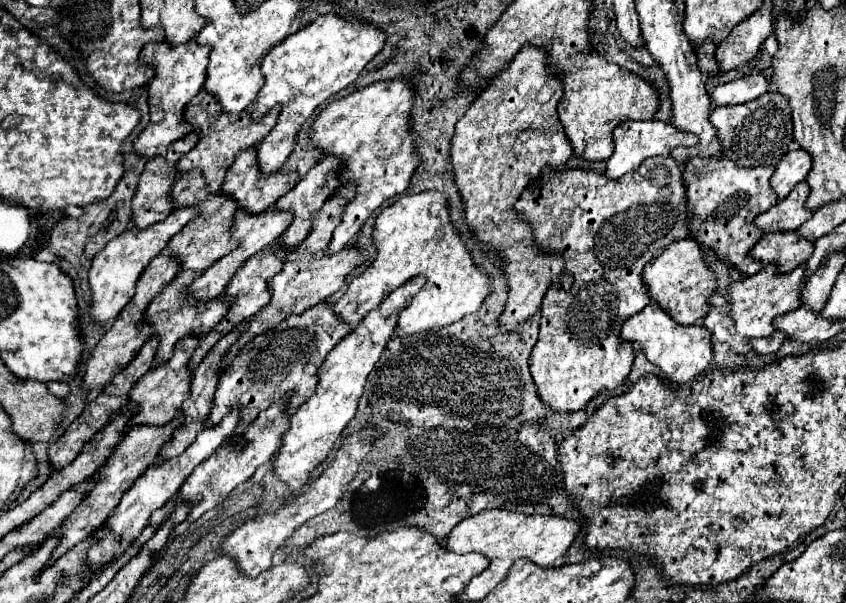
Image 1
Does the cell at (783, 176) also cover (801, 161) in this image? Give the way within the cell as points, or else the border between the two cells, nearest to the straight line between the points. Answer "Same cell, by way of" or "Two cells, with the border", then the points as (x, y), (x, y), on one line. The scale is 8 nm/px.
Same cell, by way of (794, 168)

